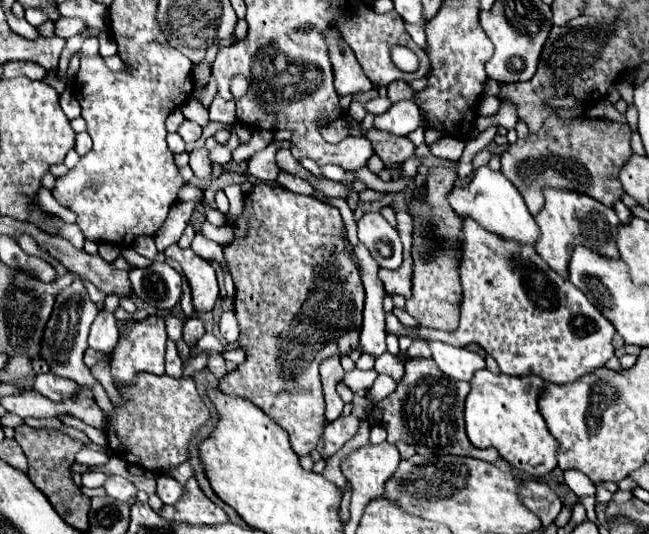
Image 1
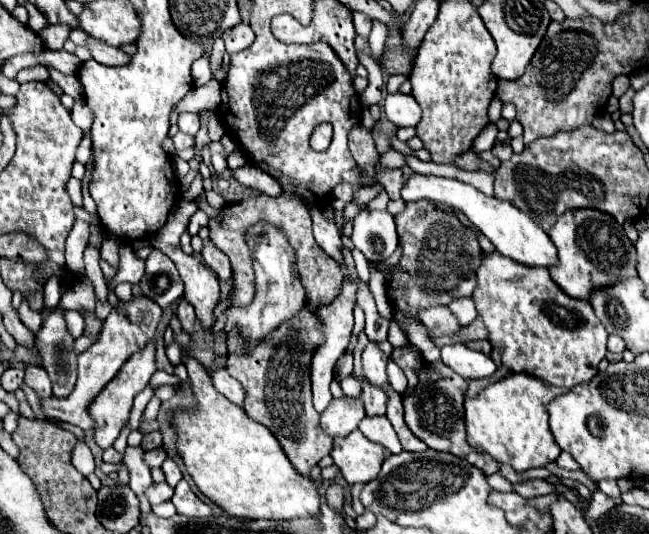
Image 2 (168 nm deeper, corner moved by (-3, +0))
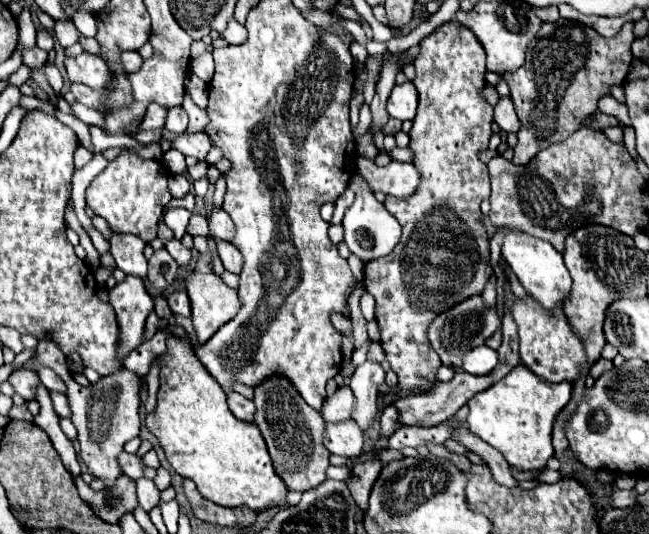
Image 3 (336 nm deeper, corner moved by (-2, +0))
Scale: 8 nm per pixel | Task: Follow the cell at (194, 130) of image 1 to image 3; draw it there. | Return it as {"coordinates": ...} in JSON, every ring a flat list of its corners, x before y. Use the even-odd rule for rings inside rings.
{"coordinates":[[181,106,169,108,167,110,167,116,165,116,165,130,183,134,185,128,187,128,187,112]]}

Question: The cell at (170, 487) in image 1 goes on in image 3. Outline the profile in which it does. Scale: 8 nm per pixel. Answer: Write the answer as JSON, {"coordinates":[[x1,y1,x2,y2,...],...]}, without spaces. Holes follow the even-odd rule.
{"coordinates":[[147,478,137,480,137,500,139,500,139,506,143,506,147,512,159,504,159,490,153,480,147,480]]}

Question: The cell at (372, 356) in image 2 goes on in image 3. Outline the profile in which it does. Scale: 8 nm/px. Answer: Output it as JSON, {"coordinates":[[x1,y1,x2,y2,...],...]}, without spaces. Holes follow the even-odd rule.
{"coordinates":[[363,362,355,374,351,376,351,390,355,394,355,408,351,412,351,418,357,422,361,432,369,430,377,418,377,398,379,390,377,386,383,384,385,370,377,362]]}

